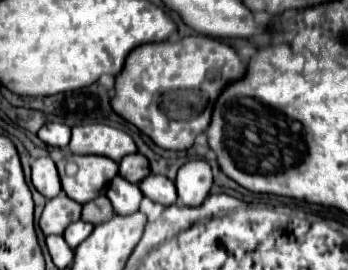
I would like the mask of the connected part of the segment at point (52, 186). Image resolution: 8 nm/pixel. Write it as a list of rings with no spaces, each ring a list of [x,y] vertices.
[[[44,156],[44,158],[32,160],[32,184],[48,200],[62,192],[58,170],[56,170],[56,164],[52,162],[52,158]]]

